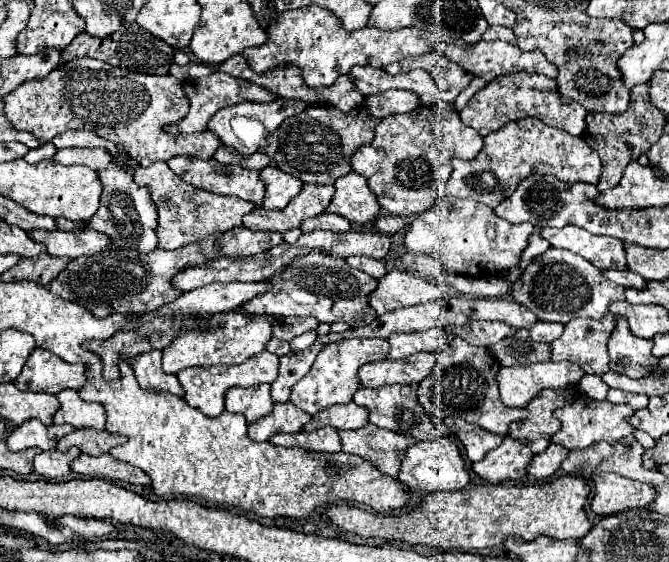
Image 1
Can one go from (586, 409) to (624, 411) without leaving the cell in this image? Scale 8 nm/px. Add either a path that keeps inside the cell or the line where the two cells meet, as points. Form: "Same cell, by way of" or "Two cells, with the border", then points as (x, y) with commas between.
Same cell, by way of (605, 412)

